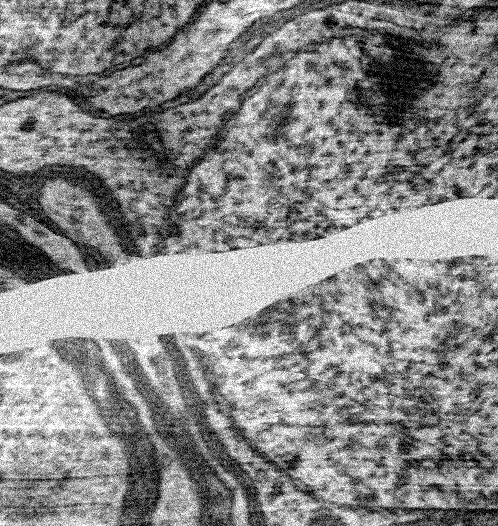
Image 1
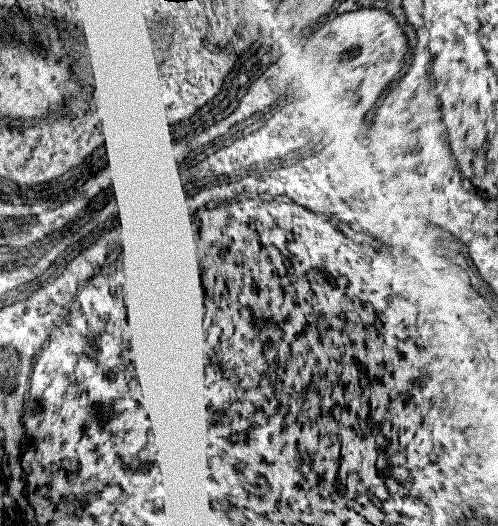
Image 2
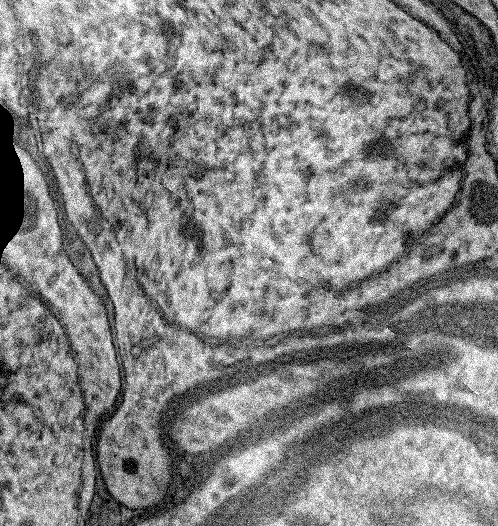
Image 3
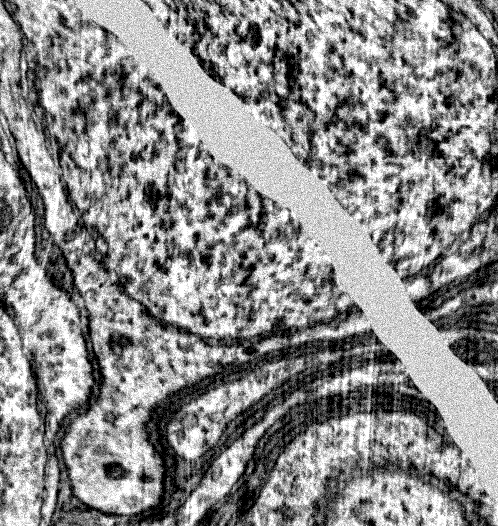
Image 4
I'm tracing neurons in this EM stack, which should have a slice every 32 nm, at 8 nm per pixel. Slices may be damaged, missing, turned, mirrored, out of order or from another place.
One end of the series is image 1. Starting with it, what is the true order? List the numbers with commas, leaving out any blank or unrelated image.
1, 3, 2, 4

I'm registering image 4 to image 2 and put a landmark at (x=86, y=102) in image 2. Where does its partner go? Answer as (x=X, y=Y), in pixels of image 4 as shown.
(x=348, y=471)

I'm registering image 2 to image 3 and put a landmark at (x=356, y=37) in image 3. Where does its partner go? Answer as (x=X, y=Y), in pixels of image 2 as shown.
(x=150, y=521)

